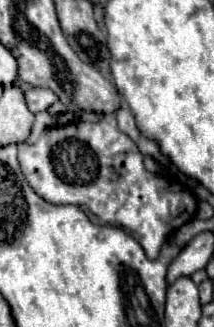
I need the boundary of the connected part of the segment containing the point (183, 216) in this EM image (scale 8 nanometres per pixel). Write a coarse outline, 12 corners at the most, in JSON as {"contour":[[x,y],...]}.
{"contour":[[115,115],[19,145],[45,201],[125,229],[157,259],[195,219]]}

